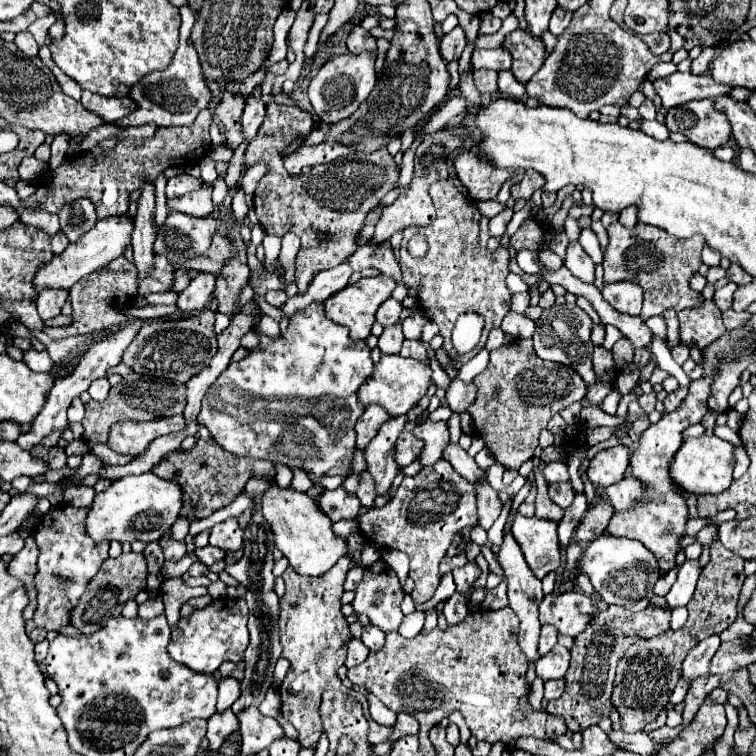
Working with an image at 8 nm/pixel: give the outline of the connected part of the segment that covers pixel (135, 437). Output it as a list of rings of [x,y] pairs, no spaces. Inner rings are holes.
[[[173,415],[173,417],[163,417],[163,419],[153,419],[147,423],[137,423],[137,421],[123,421],[111,427],[109,433],[109,447],[117,453],[129,453],[129,455],[139,455],[145,451],[145,447],[163,435],[171,435],[177,431],[185,429],[185,417],[183,415]]]

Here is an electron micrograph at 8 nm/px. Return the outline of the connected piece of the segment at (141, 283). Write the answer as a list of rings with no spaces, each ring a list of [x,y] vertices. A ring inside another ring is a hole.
[[[163,255],[153,257],[153,275],[147,275],[145,279],[137,279],[139,295],[145,297],[149,293],[165,293],[173,285],[173,269],[171,263]]]

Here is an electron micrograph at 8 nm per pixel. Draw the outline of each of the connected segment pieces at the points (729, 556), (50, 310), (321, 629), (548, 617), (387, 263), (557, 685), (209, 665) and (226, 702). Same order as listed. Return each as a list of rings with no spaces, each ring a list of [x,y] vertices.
[[[715,541],[711,545],[711,561],[701,571],[695,595],[687,603],[687,611],[689,611],[687,623],[679,631],[665,631],[665,635],[639,639],[627,649],[621,663],[617,665],[617,675],[613,683],[613,695],[611,695],[611,703],[621,715],[621,729],[625,733],[641,731],[647,723],[651,723],[659,715],[661,709],[665,709],[681,677],[681,661],[685,659],[689,649],[709,635],[719,635],[737,619],[739,593],[745,581],[743,563],[745,561],[741,561],[741,557],[737,559],[737,555],[727,551],[721,545],[721,541]]]
[[[47,289],[47,291],[41,291],[37,301],[35,301],[39,317],[43,321],[47,321],[47,319],[53,319],[53,317],[61,315],[61,307],[67,301],[67,297],[69,297],[69,293],[65,289]]]
[[[343,557],[323,577],[299,575],[293,571],[293,567],[287,567],[283,573],[287,591],[281,597],[279,629],[281,629],[283,657],[289,659],[291,671],[287,673],[285,681],[279,687],[281,701],[283,701],[281,713],[289,723],[293,723],[293,727],[299,733],[297,739],[299,739],[301,747],[305,747],[305,749],[315,749],[317,741],[323,733],[321,719],[319,719],[319,703],[321,703],[323,691],[327,691],[327,689],[337,689],[361,703],[364,716],[369,721],[369,743],[371,745],[387,741],[387,737],[393,731],[393,727],[385,727],[385,725],[379,725],[377,721],[373,721],[365,696],[360,693],[349,693],[349,689],[337,677],[337,669],[345,663],[345,643],[351,639],[349,625],[345,623],[345,617],[341,615],[341,603],[339,603],[349,567],[351,567],[351,559]]]
[[[551,593],[539,605],[539,621],[553,625],[561,635],[577,637],[593,619],[595,609],[585,593]]]
[[[369,239],[351,257],[347,257],[347,263],[353,267],[353,271],[363,271],[367,267],[375,267],[383,275],[391,275],[399,285],[403,285],[401,273],[399,273],[401,269],[399,269],[399,263],[397,263],[389,243],[383,243],[381,247],[377,247],[373,243],[373,239]]]
[[[557,679],[557,681],[545,681],[545,699],[547,699],[547,701],[557,699],[559,695],[563,695],[563,689],[565,689],[563,679]]]
[[[215,599],[205,609],[199,609],[197,613],[179,619],[177,627],[171,629],[171,641],[167,651],[177,663],[207,675],[217,670],[224,661],[238,663],[244,659],[245,649],[249,645],[247,615],[249,611],[245,599]]]
[[[233,677],[219,681],[219,697],[217,697],[217,713],[227,711],[239,699],[239,681]]]

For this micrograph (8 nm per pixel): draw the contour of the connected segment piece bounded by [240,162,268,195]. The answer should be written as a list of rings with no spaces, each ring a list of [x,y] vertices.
[[[257,163],[247,169],[245,175],[240,180],[240,185],[246,194],[253,195],[257,188],[258,182],[267,172],[268,167],[265,163]]]

